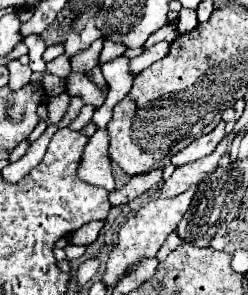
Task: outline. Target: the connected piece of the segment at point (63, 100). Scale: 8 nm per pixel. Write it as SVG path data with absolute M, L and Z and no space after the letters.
M63 92L62 94L58 96L51 97L48 104L47 104L47 110L48 110L48 120L47 124L54 125L58 123L66 113L66 110L68 108L68 102L69 102L69 94Z

